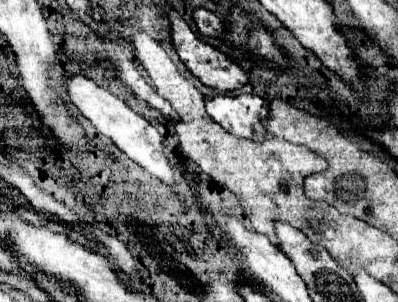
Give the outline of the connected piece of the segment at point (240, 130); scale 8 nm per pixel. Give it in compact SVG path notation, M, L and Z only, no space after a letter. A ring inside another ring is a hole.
M215 95L205 99L209 117L235 137L263 139L265 129L259 117L267 115L267 103L259 95Z

